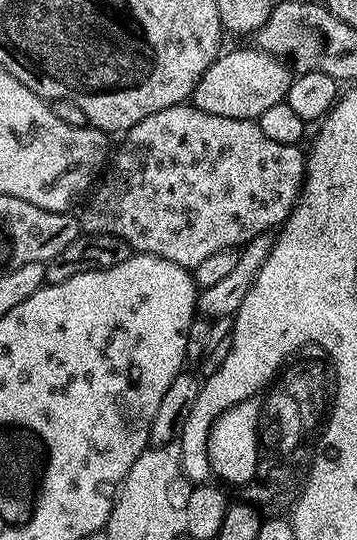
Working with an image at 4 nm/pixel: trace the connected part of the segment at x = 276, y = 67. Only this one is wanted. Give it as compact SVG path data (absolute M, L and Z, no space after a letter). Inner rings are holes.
M254 46L234 48L231 52L223 51L212 66L204 70L200 82L194 87L192 103L208 114L220 114L220 118L257 121L264 110L285 101L291 79L291 69L279 57Z

